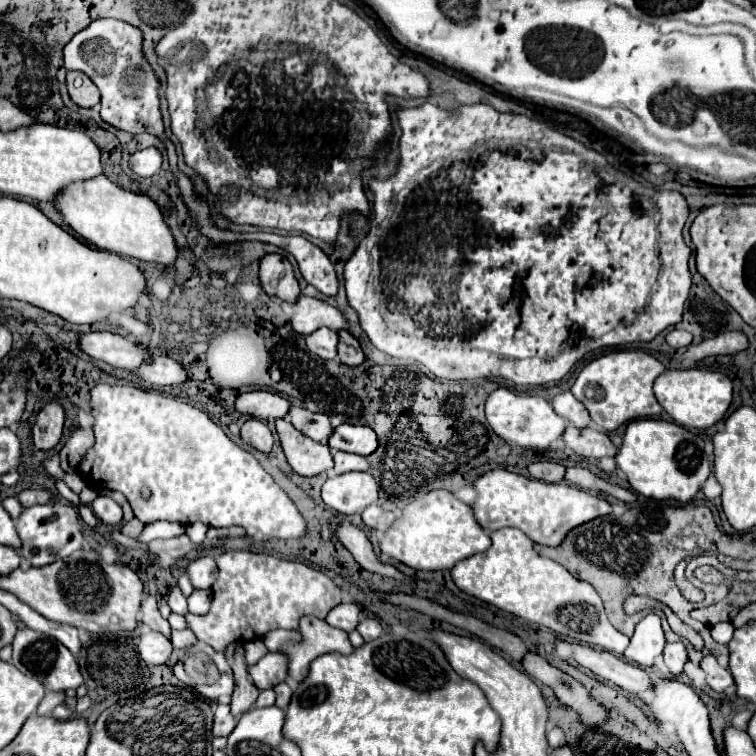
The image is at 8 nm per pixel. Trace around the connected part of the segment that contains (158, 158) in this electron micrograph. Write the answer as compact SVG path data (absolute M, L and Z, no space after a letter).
M148 147L148 149L136 151L130 157L130 167L140 177L152 177L152 175L156 175L160 171L162 161L164 161L162 153L156 147Z

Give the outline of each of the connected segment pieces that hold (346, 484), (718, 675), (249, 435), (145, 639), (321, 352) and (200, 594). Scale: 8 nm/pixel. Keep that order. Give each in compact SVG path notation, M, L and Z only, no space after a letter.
M354 471L330 477L322 487L322 499L342 515L356 515L378 501L378 491L380 487L370 473Z
M704 655L700 667L704 669L706 679L708 679L708 685L710 685L714 691L720 691L720 693L722 693L726 687L734 685L734 677L732 677L732 673L730 673L726 667L720 667L718 661L716 661L716 657L712 657L712 655Z
M250 419L242 425L242 431L240 431L240 437L244 443L256 447L260 453L264 455L270 455L272 453L272 445L274 445L274 437L270 433L270 429L258 421L258 419Z
M150 631L140 635L138 639L138 655L148 665L162 665L172 655L172 643L166 635L160 635L158 631Z
M328 327L316 329L314 333L310 333L306 337L306 345L312 353L316 353L322 359L336 359L336 355L338 355L338 333L328 329Z
M194 591L188 597L188 605L190 605L190 613L194 615L204 615L210 609L210 599L212 593L210 591Z

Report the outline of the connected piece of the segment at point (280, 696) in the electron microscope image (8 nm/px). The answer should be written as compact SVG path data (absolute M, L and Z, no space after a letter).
M280 683L280 685L274 687L274 691L276 691L276 705L278 705L280 709L284 709L284 707L288 705L290 697L292 697L290 685L288 685L288 683Z

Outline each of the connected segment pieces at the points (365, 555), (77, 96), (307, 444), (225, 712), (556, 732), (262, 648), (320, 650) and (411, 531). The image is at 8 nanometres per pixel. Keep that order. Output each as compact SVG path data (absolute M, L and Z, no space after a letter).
M342 521L342 525L338 527L338 537L340 541L344 543L344 547L354 555L354 559L368 571L372 573L378 573L378 575L386 575L386 577L392 577L392 579L412 579L412 577L406 577L404 573L400 573L400 569L396 569L394 565L388 565L388 563L382 563L376 553L374 553L374 547L372 543L368 541L368 537L364 535L362 529Z
M68 71L66 83L68 83L68 93L76 105L94 107L100 103L100 93L96 91L96 85L82 71Z
M276 419L276 431L290 467L304 477L314 477L334 467L330 447L300 435L286 419Z
M218 703L216 713L214 713L214 729L212 729L212 733L228 737L234 727L236 727L236 717L230 713L230 707L224 705L224 703Z
M556 725L550 727L550 731L548 731L548 743L550 743L552 749L564 745L564 743L566 743L566 739L564 739L564 731L562 731L560 727L556 727Z
M258 639L258 641L248 641L244 643L244 649L246 649L246 659L250 665L258 663L264 655L266 655L266 645Z
M302 617L298 631L302 633L302 643L286 643L280 651L290 657L290 677L302 681L308 675L308 665L324 655L338 651L350 655L354 651L348 633L336 627L330 627L326 621L316 617Z
M436 489L404 507L402 517L392 523L386 537L380 541L380 549L388 557L408 567L440 571L452 569L460 559L484 553L490 543L490 537L484 533L484 529L480 527L480 523L476 523L476 517L472 515L472 507L456 499L450 491Z

